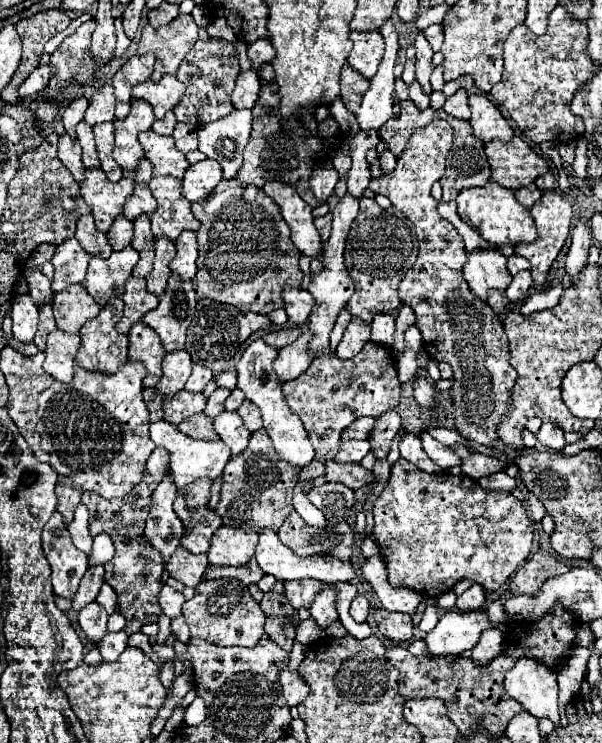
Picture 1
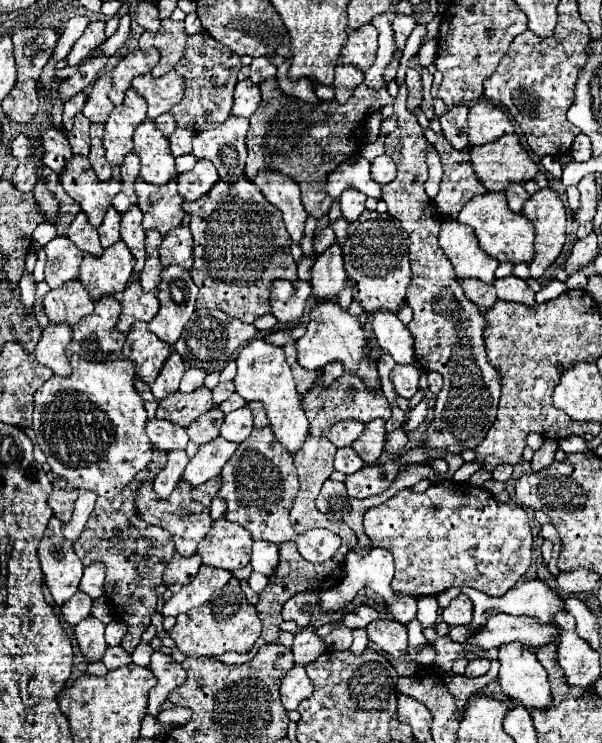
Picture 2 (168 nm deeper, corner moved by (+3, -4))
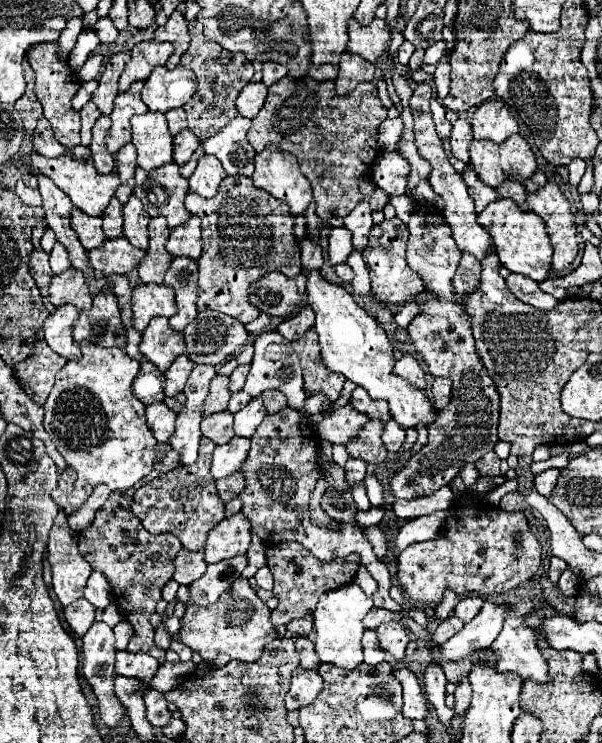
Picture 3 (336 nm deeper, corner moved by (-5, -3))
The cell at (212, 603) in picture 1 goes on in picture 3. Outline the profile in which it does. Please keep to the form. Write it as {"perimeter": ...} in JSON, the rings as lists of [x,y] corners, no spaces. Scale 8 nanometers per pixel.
{"perimeter":[[[238,577],[228,593],[224,593],[210,607],[186,607],[186,613],[180,621],[178,639],[206,661],[212,661],[222,653],[240,661],[256,661],[264,647],[276,639],[276,631],[270,623],[270,609],[258,599],[248,579]]]}

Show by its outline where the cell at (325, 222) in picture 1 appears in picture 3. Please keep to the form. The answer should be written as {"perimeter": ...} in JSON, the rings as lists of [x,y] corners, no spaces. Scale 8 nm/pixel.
{"perimeter":[[[340,227],[340,229],[332,229],[330,237],[328,237],[328,255],[332,265],[336,263],[346,263],[346,257],[352,251],[352,235],[348,233],[348,229]]]}

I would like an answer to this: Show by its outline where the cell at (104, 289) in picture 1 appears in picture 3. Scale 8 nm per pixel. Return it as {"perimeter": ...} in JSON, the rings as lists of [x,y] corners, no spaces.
{"perimeter":[[[120,235],[116,239],[106,239],[104,245],[92,249],[88,255],[94,267],[96,279],[100,279],[100,277],[110,277],[110,275],[128,275],[140,265],[146,253],[130,245],[128,239]]]}

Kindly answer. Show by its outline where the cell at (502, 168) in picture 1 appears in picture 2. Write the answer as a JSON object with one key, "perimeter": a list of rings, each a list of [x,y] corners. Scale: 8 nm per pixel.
{"perimeter":[[[516,134],[470,148],[470,162],[488,192],[502,192],[510,182],[524,184],[538,174],[538,166],[520,146]]]}

